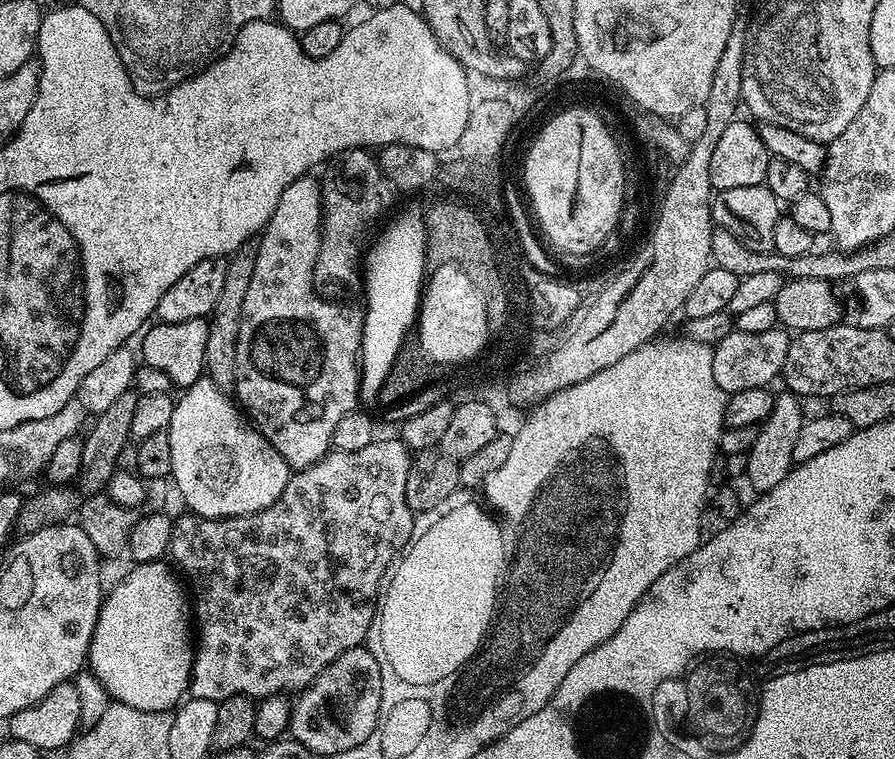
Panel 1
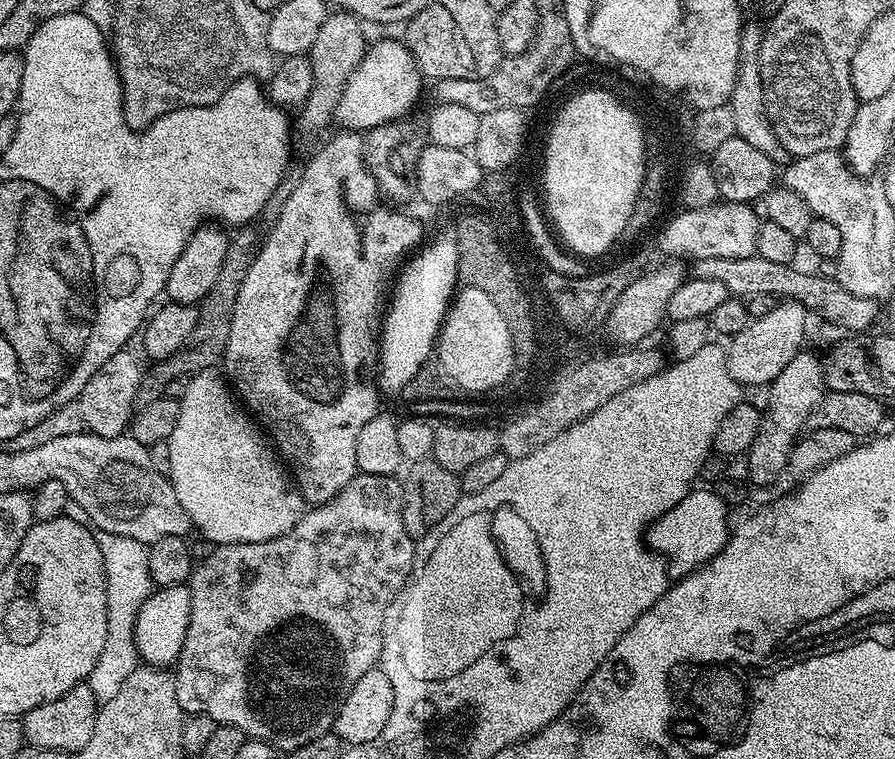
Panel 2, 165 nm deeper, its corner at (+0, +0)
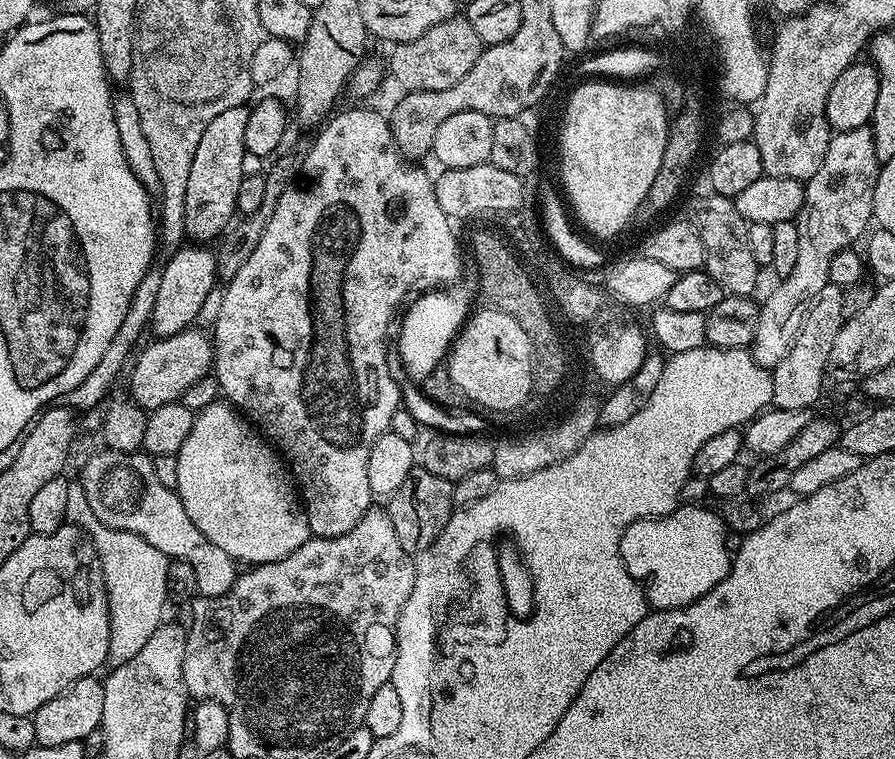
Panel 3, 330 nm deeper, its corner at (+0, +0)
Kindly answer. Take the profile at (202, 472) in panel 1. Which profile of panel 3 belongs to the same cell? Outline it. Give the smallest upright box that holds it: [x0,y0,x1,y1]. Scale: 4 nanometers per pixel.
[175,402,310,566]

